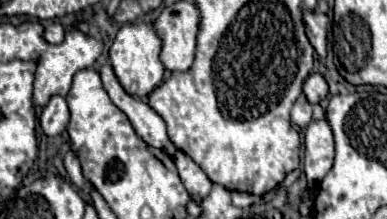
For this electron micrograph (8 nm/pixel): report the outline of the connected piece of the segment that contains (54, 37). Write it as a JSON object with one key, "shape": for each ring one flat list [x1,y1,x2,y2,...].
{"shape":[[50,21,44,27,44,39,48,43,62,43,64,41,64,25,58,21]]}

